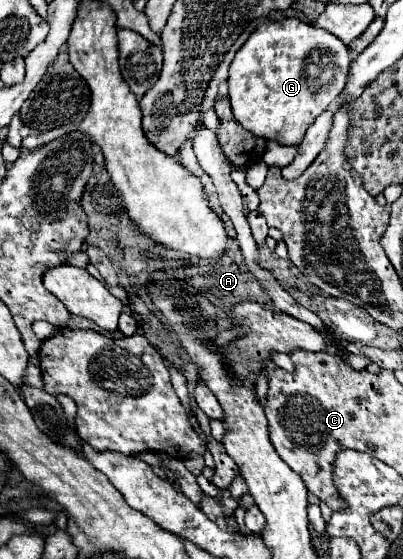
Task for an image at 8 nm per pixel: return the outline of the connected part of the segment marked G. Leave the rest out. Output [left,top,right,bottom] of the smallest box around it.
[230,17,350,145]

